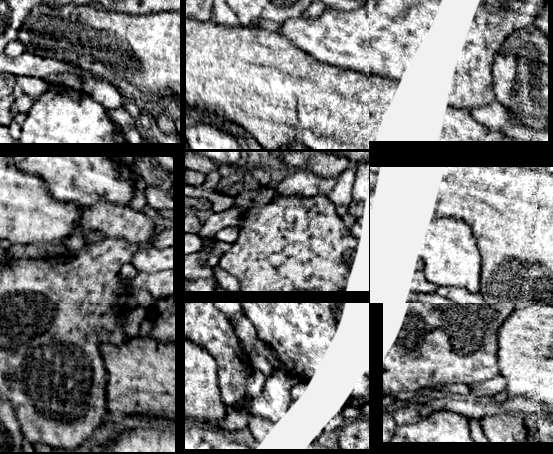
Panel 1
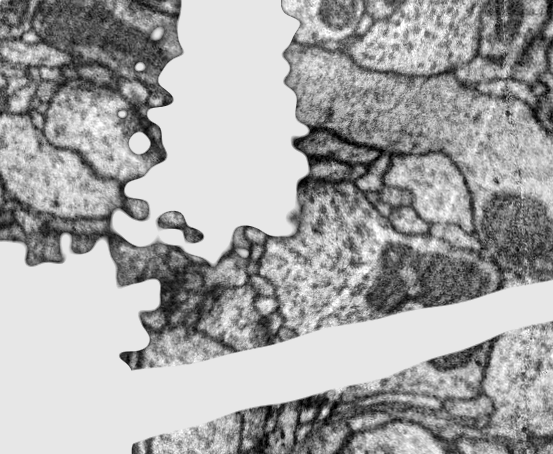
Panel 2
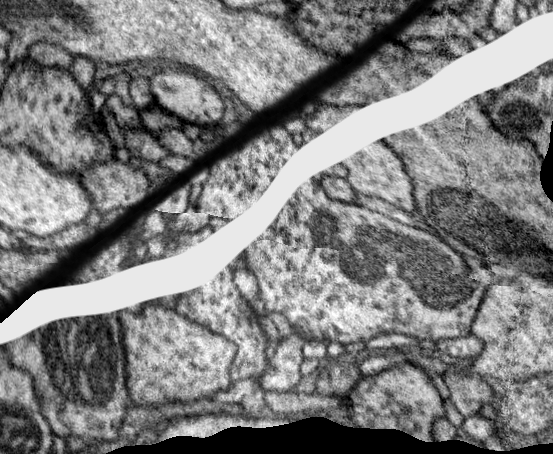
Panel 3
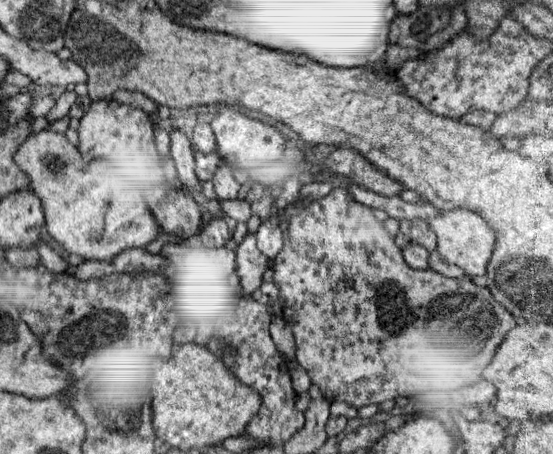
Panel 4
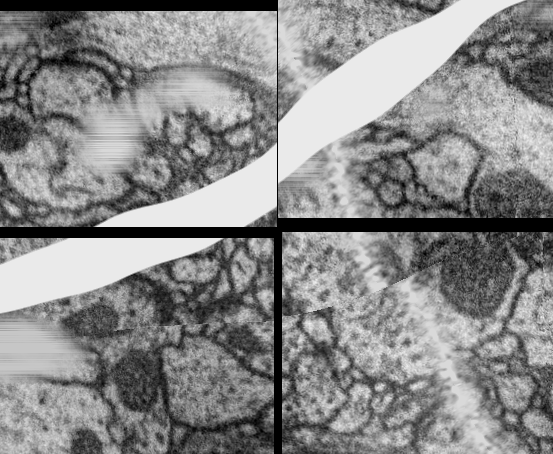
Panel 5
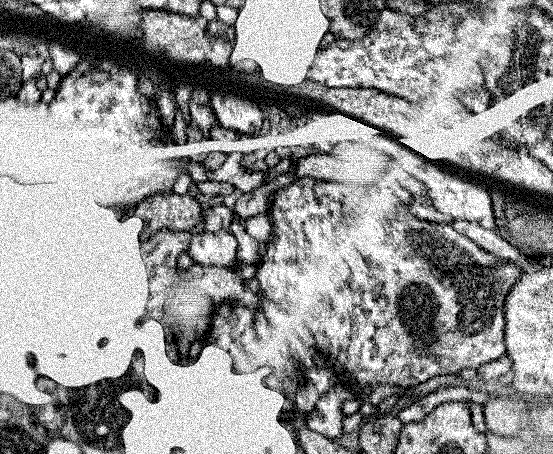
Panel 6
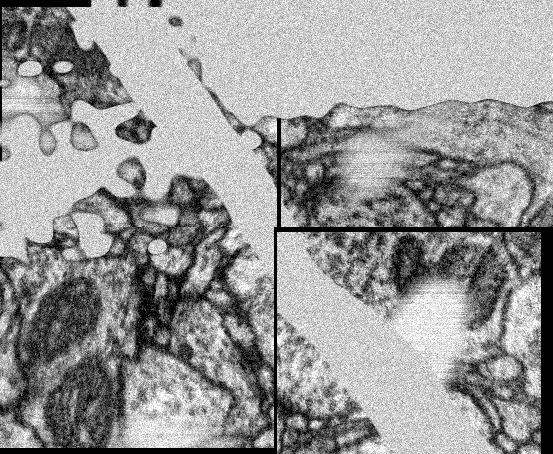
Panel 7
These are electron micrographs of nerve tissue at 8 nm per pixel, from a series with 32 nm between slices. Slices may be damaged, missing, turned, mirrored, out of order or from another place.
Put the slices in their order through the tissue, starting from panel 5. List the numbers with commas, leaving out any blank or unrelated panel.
5, 4, 7, 3, 2, 1, 6

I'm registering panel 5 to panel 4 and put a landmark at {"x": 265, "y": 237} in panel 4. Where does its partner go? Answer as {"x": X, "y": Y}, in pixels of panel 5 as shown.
{"x": 256, "y": 244}

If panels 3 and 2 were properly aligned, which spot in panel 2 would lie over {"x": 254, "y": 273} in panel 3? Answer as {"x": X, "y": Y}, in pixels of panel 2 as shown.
{"x": 278, "y": 299}

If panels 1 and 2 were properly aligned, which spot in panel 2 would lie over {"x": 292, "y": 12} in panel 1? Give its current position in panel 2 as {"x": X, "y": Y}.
{"x": 345, "y": 29}

